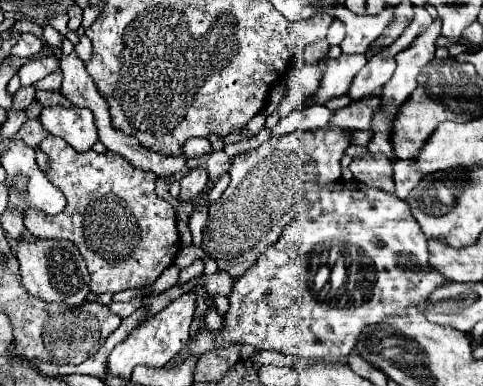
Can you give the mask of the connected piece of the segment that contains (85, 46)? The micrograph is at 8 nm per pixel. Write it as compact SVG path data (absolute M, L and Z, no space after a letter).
M83 35L81 37L81 41L75 45L75 53L83 59L83 61L89 61L89 57L91 57L91 53L93 53L93 47L91 47L91 41Z

